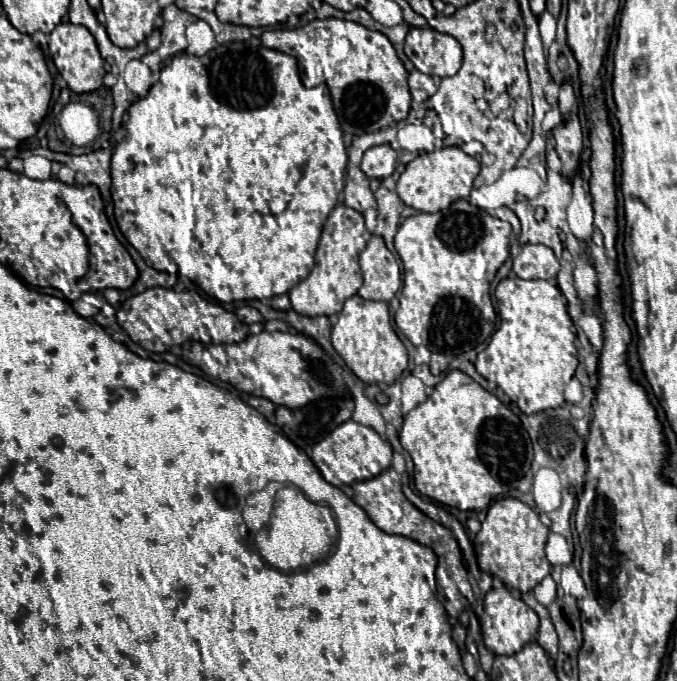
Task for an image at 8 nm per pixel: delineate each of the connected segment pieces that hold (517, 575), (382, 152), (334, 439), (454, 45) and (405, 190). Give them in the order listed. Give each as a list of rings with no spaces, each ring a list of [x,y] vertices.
[[[517,498],[495,500],[489,506],[487,518],[483,520],[481,530],[477,532],[473,542],[479,568],[483,572],[499,576],[509,588],[529,592],[551,572],[551,564],[545,558],[547,536],[549,528],[539,520],[539,514],[533,508]]]
[[[381,144],[381,146],[373,146],[363,154],[361,160],[361,170],[369,176],[369,178],[387,178],[395,172],[395,164],[397,164],[397,152],[389,146],[389,144]]]
[[[347,420],[313,446],[311,459],[327,482],[340,487],[381,474],[391,466],[391,454],[391,444],[373,428],[361,426],[355,420]]]
[[[411,28],[405,40],[405,54],[419,72],[429,76],[453,76],[463,64],[461,44],[433,28]]]
[[[447,146],[411,160],[397,180],[397,194],[407,206],[419,212],[439,212],[459,198],[469,198],[477,174],[479,174],[479,160],[465,154],[457,146]]]

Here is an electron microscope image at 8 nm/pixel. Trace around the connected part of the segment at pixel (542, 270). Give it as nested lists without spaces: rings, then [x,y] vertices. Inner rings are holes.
[[[525,244],[521,254],[513,258],[513,272],[519,278],[533,280],[533,278],[555,278],[559,272],[559,262],[551,248],[543,244]]]

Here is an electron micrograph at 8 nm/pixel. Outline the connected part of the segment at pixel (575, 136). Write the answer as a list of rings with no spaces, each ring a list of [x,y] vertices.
[[[571,116],[571,120],[561,122],[553,130],[553,136],[555,136],[555,150],[563,164],[561,174],[571,180],[579,168],[579,160],[583,152],[583,132],[581,132],[579,118]]]

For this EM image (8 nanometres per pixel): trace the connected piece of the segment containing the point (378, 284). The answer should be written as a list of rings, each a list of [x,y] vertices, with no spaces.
[[[373,236],[359,256],[363,286],[359,296],[365,300],[389,302],[401,288],[401,270],[395,256],[387,250],[381,236]]]

